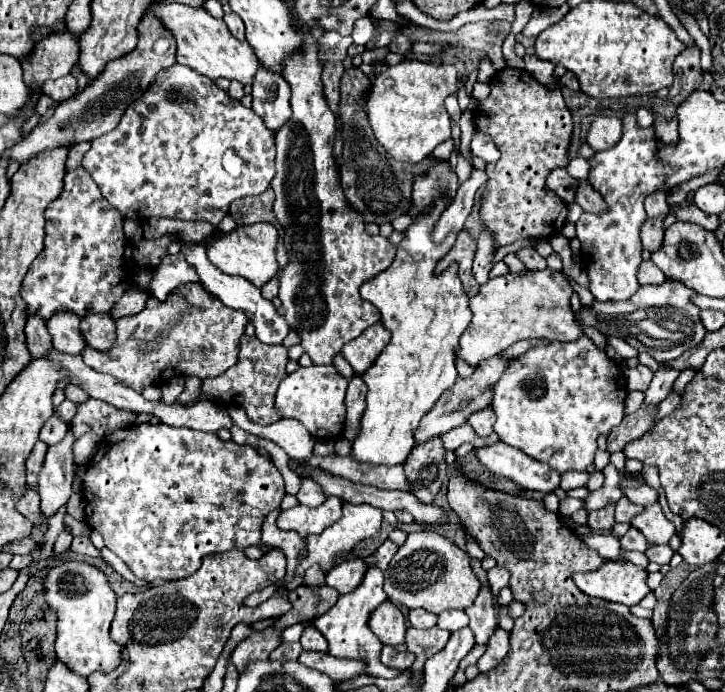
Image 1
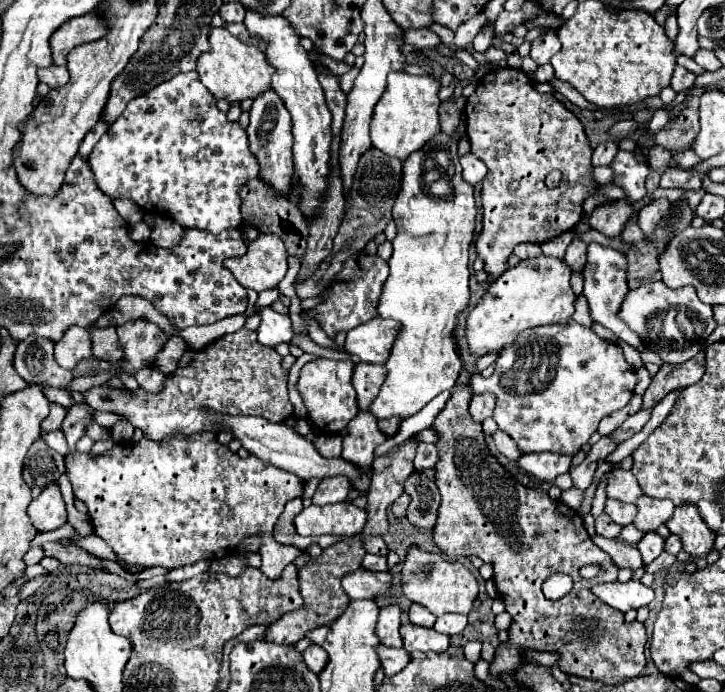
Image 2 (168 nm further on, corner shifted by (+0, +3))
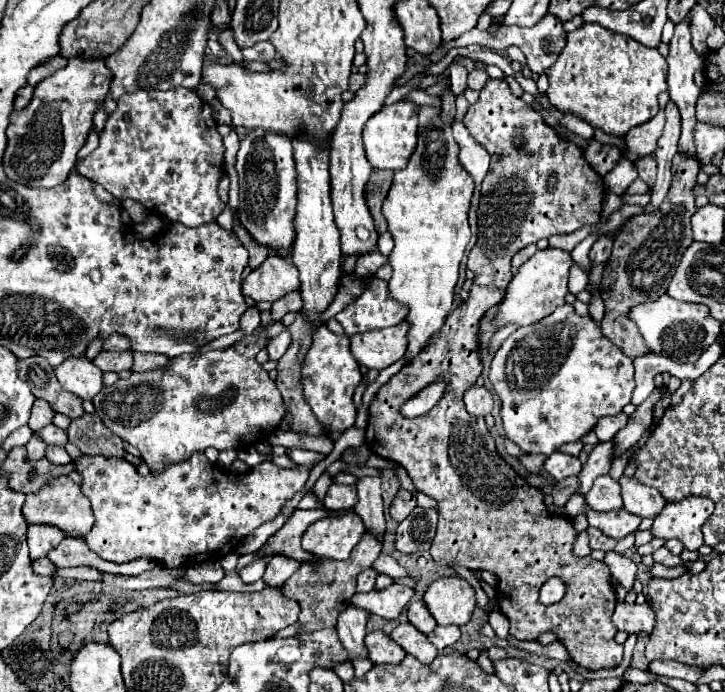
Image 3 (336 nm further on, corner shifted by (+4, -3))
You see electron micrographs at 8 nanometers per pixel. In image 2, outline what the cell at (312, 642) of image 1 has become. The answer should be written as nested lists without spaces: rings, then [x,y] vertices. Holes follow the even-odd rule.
[[[311,646],[303,652],[303,658],[305,658],[305,664],[309,666],[309,670],[313,670],[315,674],[319,674],[325,666],[325,662],[329,662],[329,656],[325,654],[325,650],[321,650],[321,646]]]

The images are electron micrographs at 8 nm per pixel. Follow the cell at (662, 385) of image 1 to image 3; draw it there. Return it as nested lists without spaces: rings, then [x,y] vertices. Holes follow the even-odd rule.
[[[613,440],[609,442],[599,442],[597,446],[593,446],[591,454],[589,454],[589,460],[587,464],[583,466],[583,472],[579,474],[579,482],[581,482],[581,488],[579,488],[579,494],[585,494],[597,476],[601,474],[609,474],[609,468],[613,464],[613,454],[611,450],[615,450],[615,444]]]

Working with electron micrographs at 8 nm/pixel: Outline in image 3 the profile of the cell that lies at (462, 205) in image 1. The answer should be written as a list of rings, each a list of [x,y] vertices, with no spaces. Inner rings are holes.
[[[455,120],[451,128],[453,128],[455,142],[457,142],[459,148],[461,148],[461,150],[459,150],[459,162],[461,162],[461,166],[469,172],[469,176],[473,178],[475,184],[481,184],[483,178],[485,178],[485,174],[487,174],[487,170],[489,170],[489,154],[485,154],[485,152],[483,152],[485,148],[481,148],[481,146],[469,136],[469,132],[467,132],[467,128],[465,128],[463,122]]]

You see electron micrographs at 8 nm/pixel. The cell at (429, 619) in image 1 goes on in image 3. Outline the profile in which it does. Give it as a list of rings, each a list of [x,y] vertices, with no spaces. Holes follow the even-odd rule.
[[[421,600],[413,602],[413,604],[407,608],[407,618],[409,618],[409,622],[411,622],[419,632],[423,632],[423,634],[429,634],[429,632],[437,626],[437,622],[429,616],[429,610],[425,608],[425,604],[421,604]]]

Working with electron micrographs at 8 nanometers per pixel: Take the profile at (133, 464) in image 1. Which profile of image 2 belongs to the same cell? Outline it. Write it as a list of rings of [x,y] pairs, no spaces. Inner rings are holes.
[[[201,432],[189,438],[175,436],[159,444],[143,438],[137,446],[119,444],[101,454],[75,450],[65,456],[65,466],[67,476],[73,484],[75,498],[83,500],[89,508],[95,534],[103,538],[125,562],[145,568],[163,566],[171,570],[195,564],[199,560],[215,560],[227,556],[237,548],[241,540],[257,534],[263,540],[259,548],[259,554],[263,558],[261,572],[269,580],[277,580],[283,568],[301,556],[299,548],[283,546],[273,538],[273,526],[285,504],[303,494],[301,478],[297,478],[297,474],[277,470],[277,466],[269,466],[253,456],[239,458],[227,446],[219,444],[213,432]]]

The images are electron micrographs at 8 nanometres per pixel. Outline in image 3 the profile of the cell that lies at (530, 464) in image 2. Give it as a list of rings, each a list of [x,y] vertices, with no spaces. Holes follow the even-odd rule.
[[[553,452],[553,456],[549,456],[543,464],[543,468],[559,482],[563,478],[575,476],[581,472],[581,462],[575,456],[563,454],[563,452]]]

